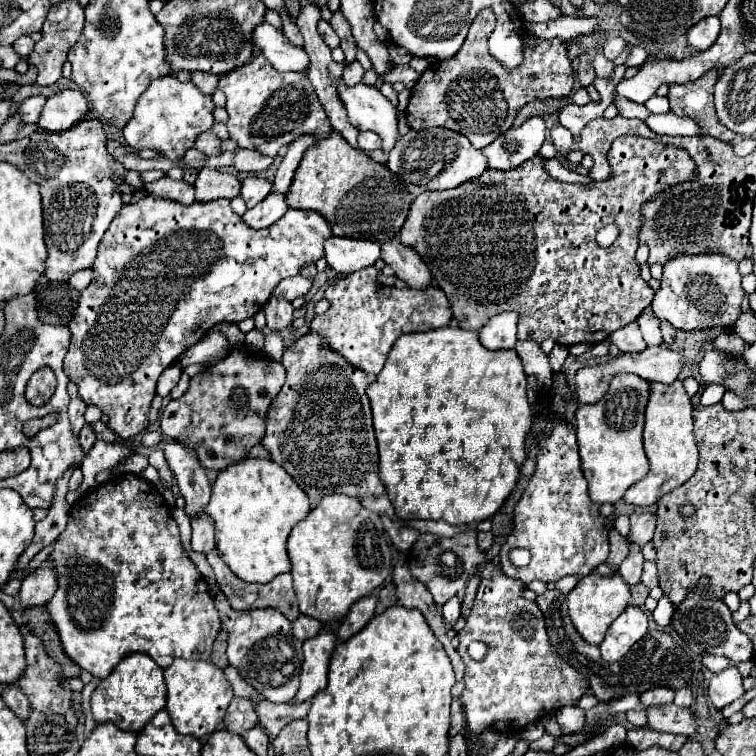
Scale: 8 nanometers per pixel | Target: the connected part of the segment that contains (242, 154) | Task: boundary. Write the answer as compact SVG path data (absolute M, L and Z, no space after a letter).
M236 148L234 152L234 162L232 162L232 170L238 172L262 172L266 170L274 158L270 156L262 156L260 152L252 152L252 150L244 150L244 148Z

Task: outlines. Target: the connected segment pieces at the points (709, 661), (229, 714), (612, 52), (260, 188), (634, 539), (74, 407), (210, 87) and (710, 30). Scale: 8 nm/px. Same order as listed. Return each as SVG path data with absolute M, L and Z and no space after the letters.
M706 654L702 658L702 664L710 670L710 672L722 672L724 668L730 668L734 666L734 662L730 658L724 658L724 656L712 656L712 654Z
M234 698L224 716L224 728L234 734L244 734L258 726L258 716L248 698Z
M608 38L606 44L602 46L602 48L604 48L604 56L606 56L608 60L616 60L618 54L624 50L624 46L626 46L626 42L624 42L622 38Z
M246 178L246 180L242 180L242 194L240 196L244 198L248 208L254 208L260 200L264 200L268 196L270 188L272 188L272 184L264 178Z
M634 514L630 516L630 542L638 548L644 548L654 534L656 516L654 514Z
M78 396L78 398L72 398L70 400L70 406L68 406L68 414L70 414L70 422L72 422L72 428L76 430L76 432L80 432L82 430L82 426L84 426L84 410L86 410L86 402Z
M192 72L192 82L200 88L200 92L214 94L216 84L218 84L218 76L216 74L208 74L208 72Z
M718 16L704 18L704 20L700 20L696 26L692 26L688 30L688 34L686 34L688 46L694 52L704 52L706 48L710 48L714 44L714 40L718 38L718 32L720 32L720 20L718 20Z

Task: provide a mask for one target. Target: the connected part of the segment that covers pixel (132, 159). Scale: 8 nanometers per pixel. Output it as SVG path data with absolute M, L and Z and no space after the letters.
M108 140L108 152L114 154L114 158L118 158L128 170L138 170L138 172L144 172L144 170L162 170L162 172L168 172L172 166L184 166L184 160L168 160L168 158L160 158L160 160L144 160L140 158L134 150L130 150L128 146L124 146L122 142L116 142L116 140Z

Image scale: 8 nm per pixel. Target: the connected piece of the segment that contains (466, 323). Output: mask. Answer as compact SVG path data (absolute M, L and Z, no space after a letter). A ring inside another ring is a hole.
M640 136L616 138L606 158L612 176L600 182L560 182L546 172L544 158L534 156L512 170L498 172L488 168L482 176L452 190L426 190L412 202L406 222L400 228L400 240L402 244L416 248L422 256L436 286L448 296L460 328L478 332L492 316L514 310L520 314L518 340L544 342L552 338L562 346L572 346L578 342L600 344L616 328L622 328L640 316L654 298L652 288L640 278L640 268L634 260L640 208L650 196L666 186L692 178L694 162L680 148L664 146ZM608 224L622 230L612 246L600 248L596 234Z

